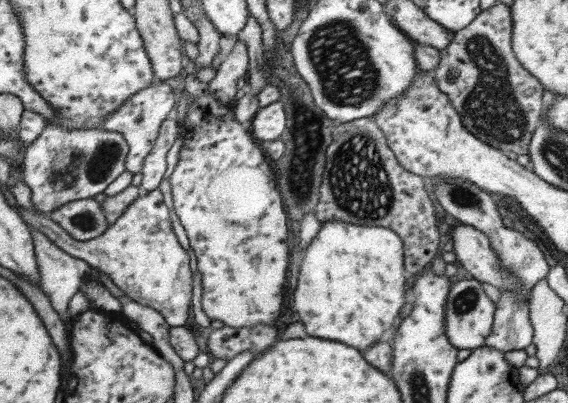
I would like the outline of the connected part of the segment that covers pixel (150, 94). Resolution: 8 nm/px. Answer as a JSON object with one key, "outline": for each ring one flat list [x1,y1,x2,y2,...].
{"outline":[[165,81,162,83,152,82,141,91,128,97,117,109,106,115,106,118,98,127,93,128,121,135,121,139,125,140,129,146,128,155,125,156,123,163,123,170,127,170,133,175,135,172,140,171,142,161,157,137,160,123,173,110,173,105,175,105,175,95,173,95,169,83]]}

